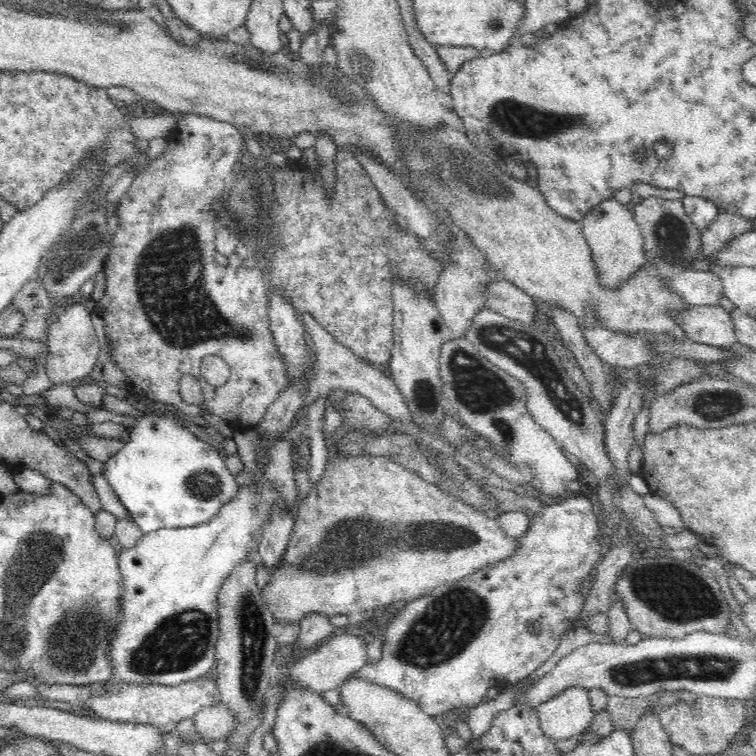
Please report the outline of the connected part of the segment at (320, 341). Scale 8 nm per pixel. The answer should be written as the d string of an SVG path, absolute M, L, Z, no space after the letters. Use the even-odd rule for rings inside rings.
M309 312L300 314L300 319L307 332L309 346L316 353L314 358L315 376L314 382L310 384L310 390L306 394L306 400L300 406L300 410L296 412L292 424L296 424L306 411L306 406L312 404L318 397L325 397L332 390L345 390L348 393L358 393L369 398L378 410L389 414L393 419L412 422L412 426L414 426L412 411L392 377L385 376L376 366L362 361L349 348L346 348L346 345L340 344L314 317L310 316Z

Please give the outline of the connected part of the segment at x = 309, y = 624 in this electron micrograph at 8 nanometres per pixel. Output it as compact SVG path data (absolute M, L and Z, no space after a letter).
M309 612L302 617L300 622L300 636L298 640L291 647L293 649L293 656L301 658L307 653L307 648L310 646L318 646L325 642L333 635L334 625L330 623L330 618L320 612Z

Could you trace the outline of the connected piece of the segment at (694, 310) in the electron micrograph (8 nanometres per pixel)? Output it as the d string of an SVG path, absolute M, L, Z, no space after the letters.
M689 305L686 310L668 310L668 313L674 315L676 323L692 342L715 347L734 346L738 342L732 317L720 305Z

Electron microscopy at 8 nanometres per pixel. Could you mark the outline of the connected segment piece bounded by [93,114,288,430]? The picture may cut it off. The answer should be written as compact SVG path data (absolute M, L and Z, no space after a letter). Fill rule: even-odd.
M179 114L176 116L177 125L165 137L167 142L166 149L154 159L149 167L145 168L127 188L125 195L119 202L119 209L116 212L119 218L119 227L113 236L112 250L110 256L105 262L105 291L101 300L96 302L96 308L93 312L102 317L104 321L105 334L109 338L111 344L111 356L125 373L129 388L133 388L133 392L140 394L152 402L162 402L178 407L183 414L190 416L200 416L204 412L216 414L227 421L227 424L239 430L247 428L255 428L262 422L264 415L274 404L274 401L280 396L280 393L288 384L288 373L286 373L286 363L282 359L282 353L278 351L278 344L274 339L273 332L270 330L269 321L269 287L265 278L265 272L260 267L253 269L243 267L226 268L218 265L214 256L217 252L215 249L216 236L216 216L217 212L223 208L222 198L227 193L230 180L232 179L235 169L241 164L240 160L245 149L245 134L238 129L236 125L232 125L226 121L214 120L208 116L200 114ZM205 356L220 356L230 367L230 378L227 384L221 387L213 387L208 384L201 376L201 364ZM182 376L194 376L199 380L201 393L205 400L206 410L194 404L186 403L180 396L180 378Z

